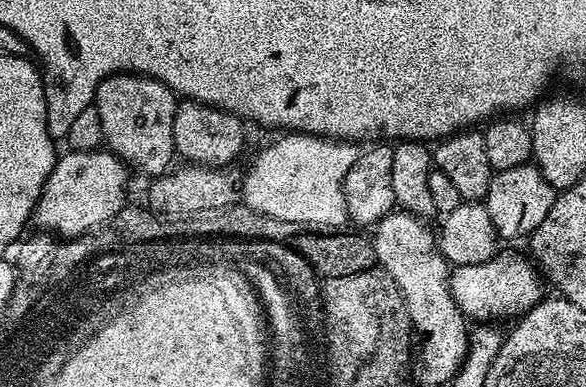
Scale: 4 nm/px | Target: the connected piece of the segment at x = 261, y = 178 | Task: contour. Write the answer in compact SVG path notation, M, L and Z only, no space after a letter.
M285 132L249 166L239 186L239 198L262 219L294 222L297 228L341 228L349 213L343 196L347 172L359 153L352 141L323 138L319 134Z

